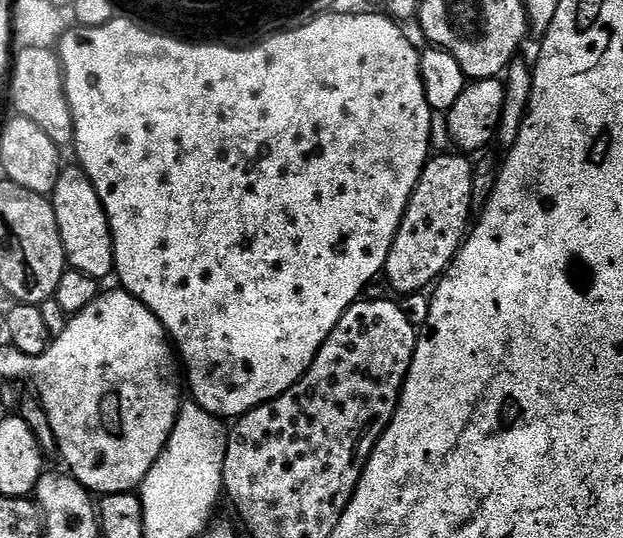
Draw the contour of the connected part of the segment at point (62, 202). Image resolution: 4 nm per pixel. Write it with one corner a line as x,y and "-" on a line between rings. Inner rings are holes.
65,167
50,194
50,199
54,206
54,214
58,218
58,234
62,234
67,267
78,270
82,274
90,274
90,278
95,280
107,281
107,276
111,277
117,267
114,262
112,235
106,210
83,168

